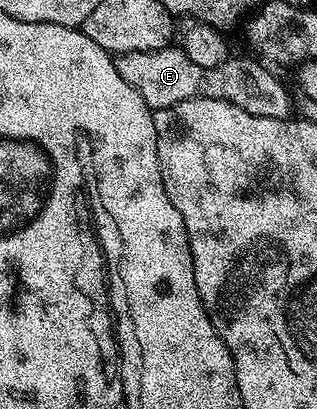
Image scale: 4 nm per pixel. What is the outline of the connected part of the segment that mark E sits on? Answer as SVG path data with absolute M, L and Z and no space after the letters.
M170 45L158 51L119 55L115 62L119 77L123 77L151 109L170 107L188 99L218 99L259 117L290 118L288 89L268 71L270 68L264 62L253 59L230 57L223 65L215 65L215 69L203 69L203 65L195 65L180 46Z

